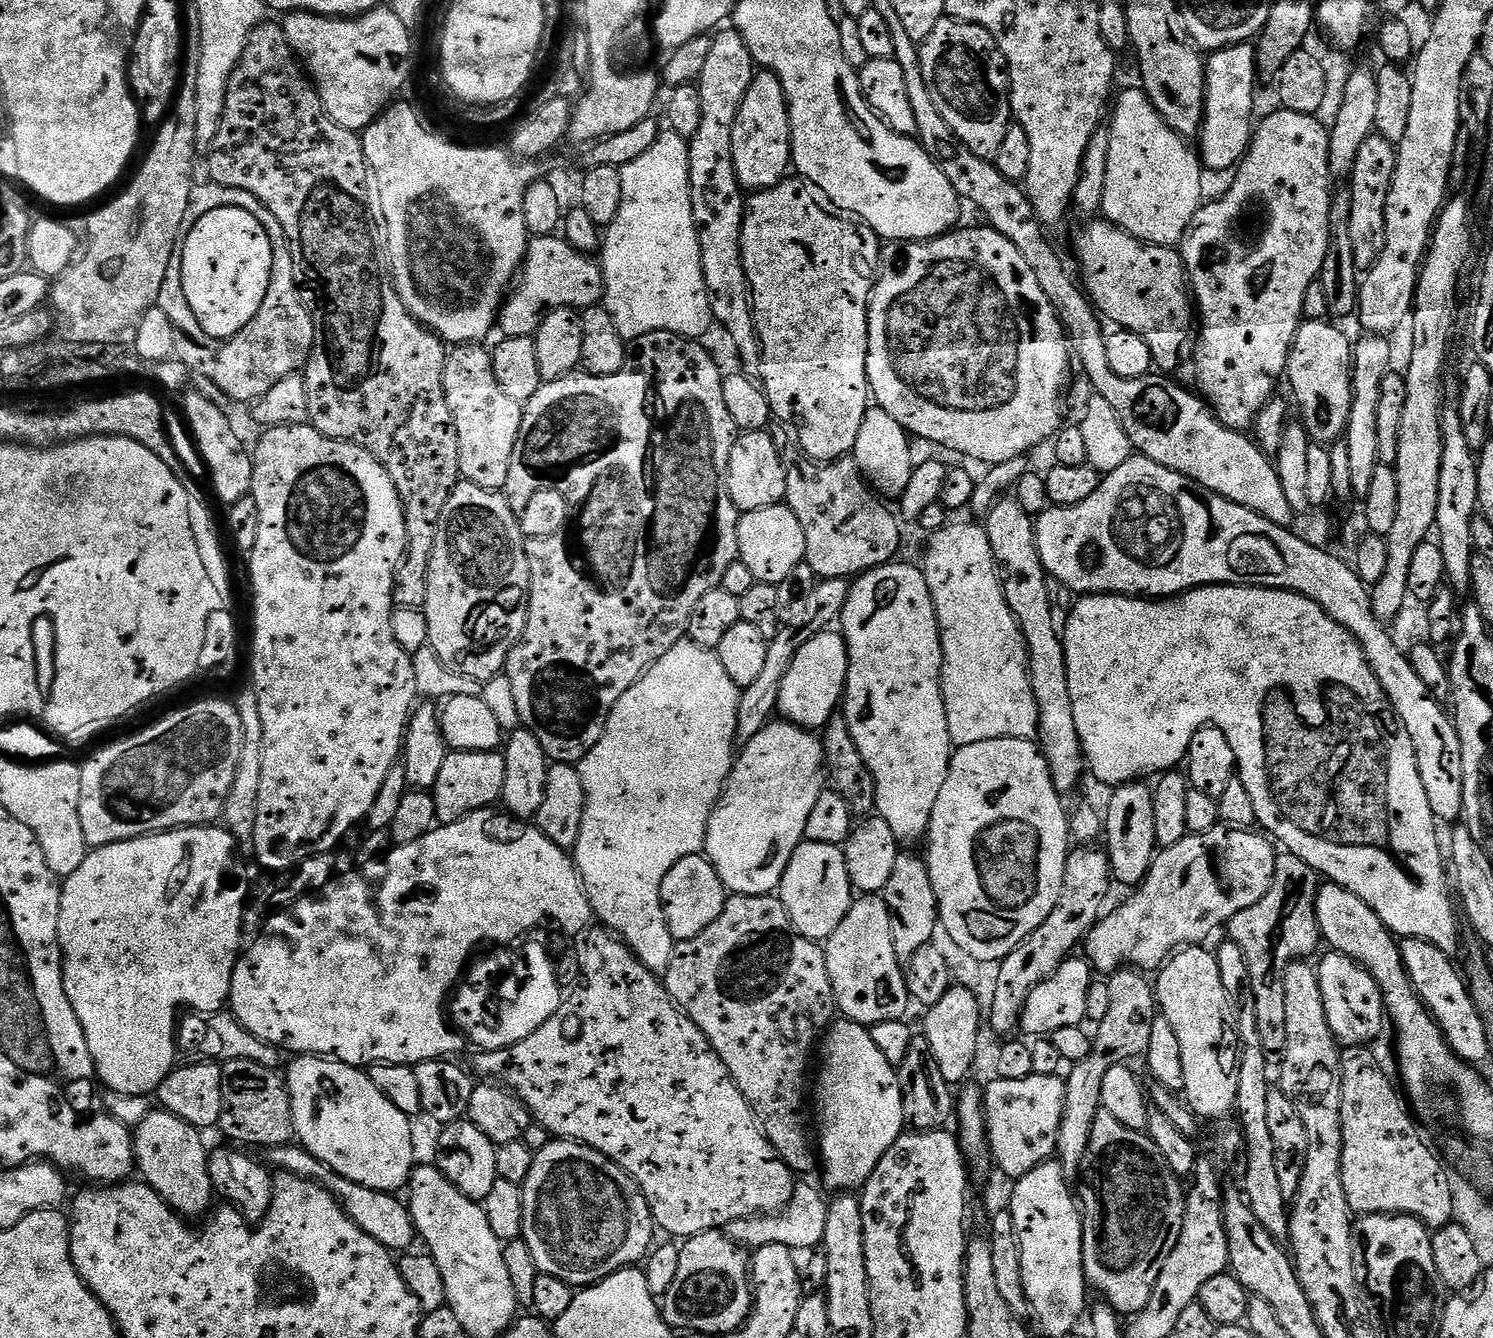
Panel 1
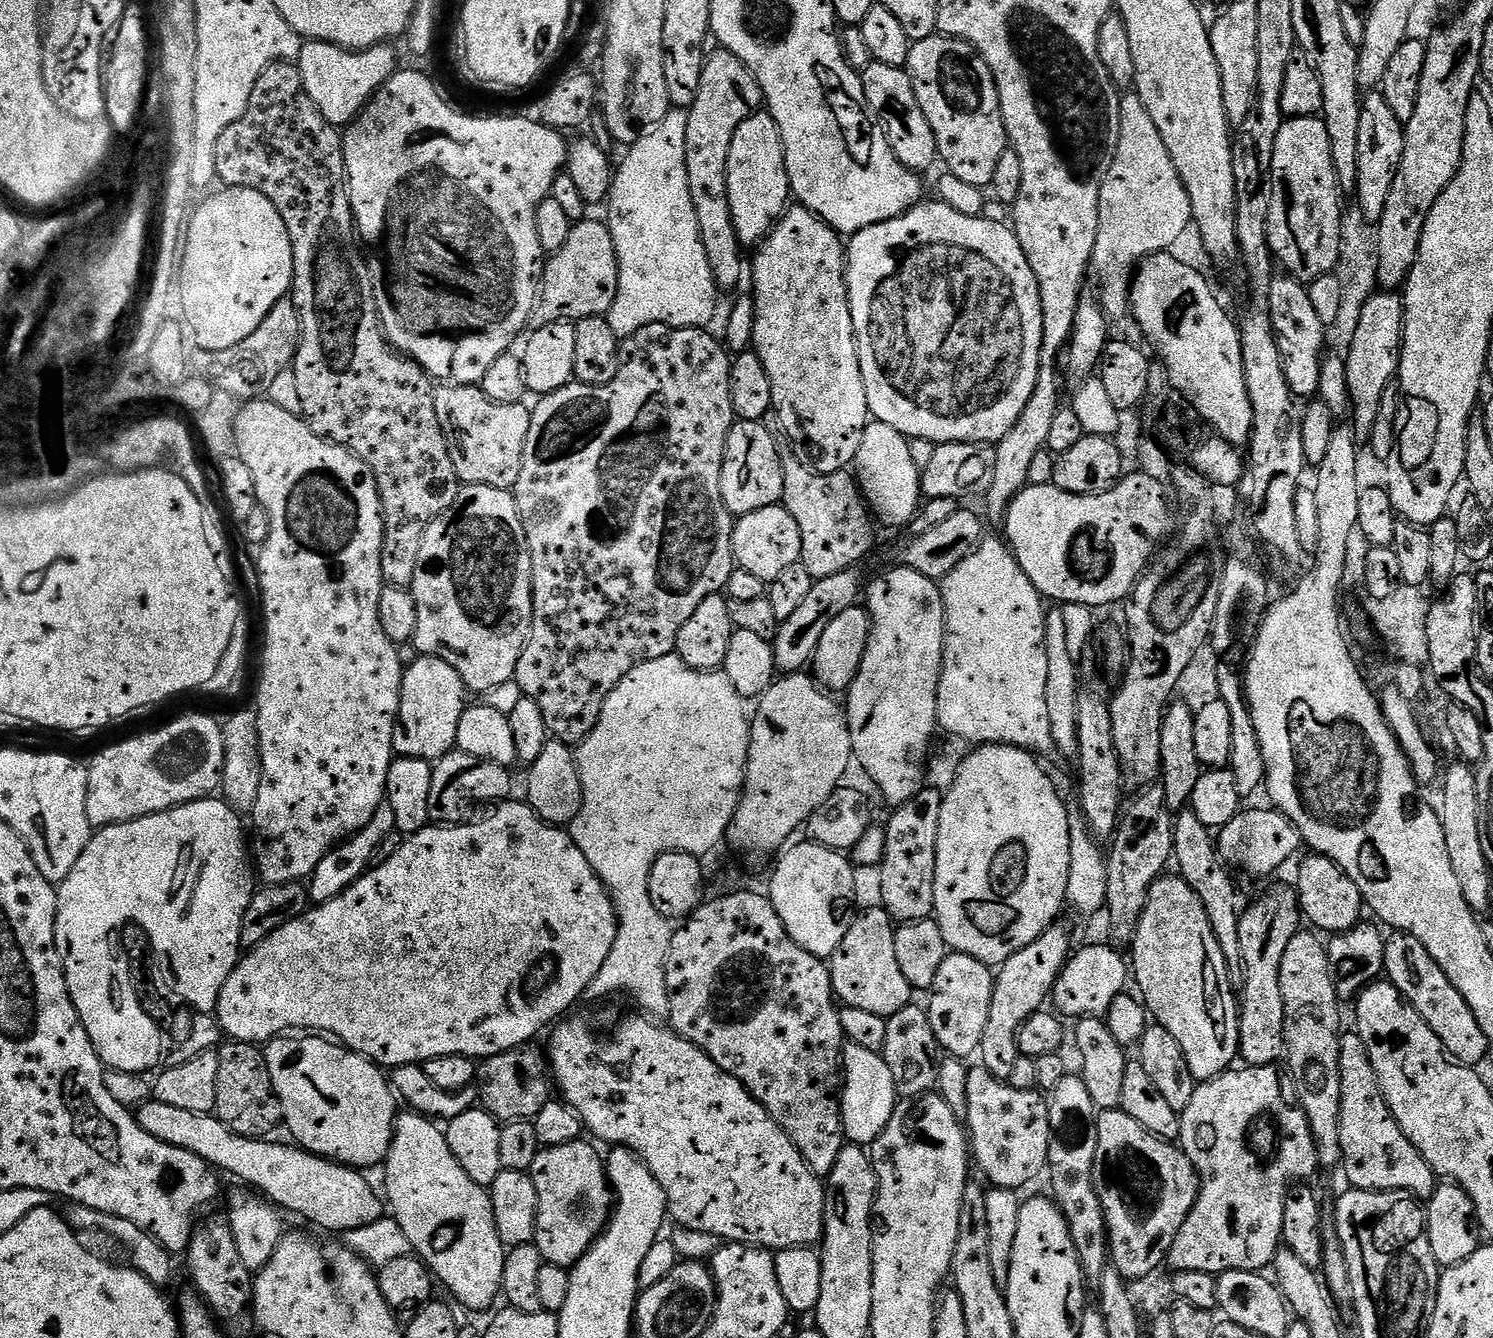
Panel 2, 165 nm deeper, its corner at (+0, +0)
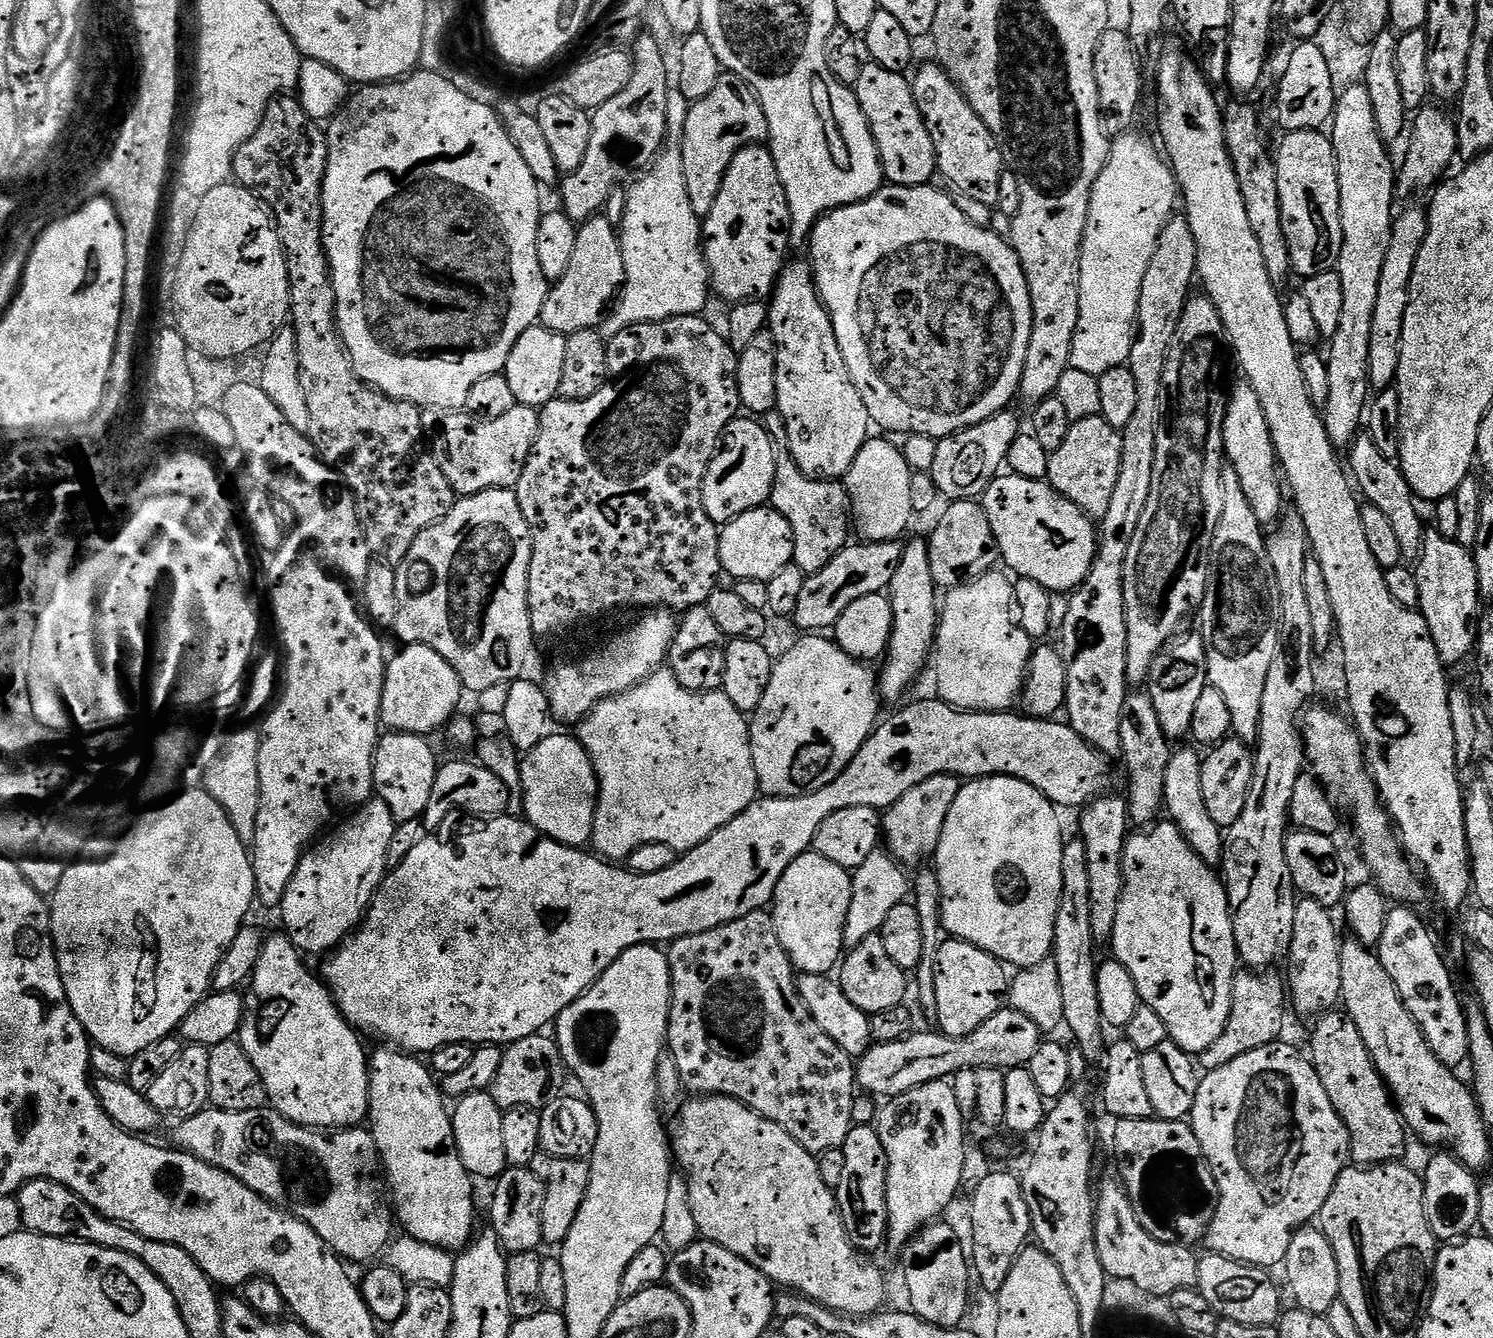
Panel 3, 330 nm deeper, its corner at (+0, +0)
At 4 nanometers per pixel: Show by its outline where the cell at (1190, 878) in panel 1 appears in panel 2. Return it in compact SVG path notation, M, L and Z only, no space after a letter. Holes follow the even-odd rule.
M1271 806L1242 810L1218 832L1218 847L1221 856L1229 865L1241 868L1252 876L1268 876L1276 872L1299 848L1302 841L1294 822Z

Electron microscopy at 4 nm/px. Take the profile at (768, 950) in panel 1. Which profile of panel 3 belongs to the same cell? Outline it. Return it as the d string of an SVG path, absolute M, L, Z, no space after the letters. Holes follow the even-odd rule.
M761 910L751 912L734 922L726 922L714 930L706 930L702 934L690 934L686 938L678 938L672 941L667 949L668 965L672 974L672 1005L670 1006L670 1018L668 1019L667 1051L674 1054L674 1062L678 1062L678 1073L681 1082L689 1093L697 1097L702 1096L729 1096L740 1100L747 1108L754 1109L758 1114L765 1116L770 1122L782 1126L794 1142L798 1142L808 1152L821 1154L820 1152L832 1152L843 1149L846 1142L846 1134L854 1127L852 1111L854 1102L858 1098L858 1085L856 1082L856 1064L853 1057L848 1054L834 1038L826 1035L826 1030L814 1022L802 1002L802 998L796 989L798 979L797 969L792 960L786 954L782 942L778 938L776 923L771 911Z

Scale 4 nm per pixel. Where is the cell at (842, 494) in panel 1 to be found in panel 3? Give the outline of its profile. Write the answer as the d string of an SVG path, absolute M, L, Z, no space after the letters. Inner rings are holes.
M779 415L767 417L766 427L776 445L776 469L772 487L771 507L790 522L794 538L792 563L797 564L806 574L822 570L835 556L847 548L850 543L850 505L848 491L843 483L835 480L817 480L807 476L794 462L792 452L788 449L788 434L782 427Z

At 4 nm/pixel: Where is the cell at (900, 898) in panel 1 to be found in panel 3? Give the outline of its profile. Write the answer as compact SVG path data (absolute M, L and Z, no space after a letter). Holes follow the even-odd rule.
M950 774L926 778L926 782L918 782L914 790L906 790L906 794L902 794L902 798L898 798L898 802L891 804L883 813L883 843L905 869L919 869L925 863L923 860L931 861L935 857L946 814L950 814L950 806L954 806L954 798L958 798L961 783L961 777Z

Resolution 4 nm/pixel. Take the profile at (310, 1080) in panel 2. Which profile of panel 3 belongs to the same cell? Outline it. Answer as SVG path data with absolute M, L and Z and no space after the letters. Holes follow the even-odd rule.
M286 935L268 936L264 941L264 949L258 958L258 966L252 974L250 989L252 988L252 997L249 995L246 1000L247 1011L244 1013L244 1022L240 1025L238 1039L240 1045L246 1050L250 1062L254 1062L254 1070L260 1072L260 1077L264 1079L264 1085L268 1091L268 1099L271 1107L279 1115L288 1120L293 1120L302 1128L315 1128L317 1130L339 1130L341 1128L354 1128L363 1125L369 1119L368 1114L368 1081L370 1079L370 1056L366 1051L364 1053L364 1044L361 1033L348 1023L348 1019L340 1012L340 1007L332 996L327 983L319 975L316 976L310 969L304 965L305 957L300 949L294 946L294 942Z

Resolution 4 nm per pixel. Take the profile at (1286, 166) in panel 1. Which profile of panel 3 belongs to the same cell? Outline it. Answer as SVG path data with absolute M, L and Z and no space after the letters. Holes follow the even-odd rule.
M1320 130L1289 132L1283 137L1280 149L1275 149L1278 170L1278 198L1282 206L1282 230L1286 230L1286 242L1290 246L1290 262L1293 273L1300 278L1333 271L1337 267L1342 250L1342 218L1340 217L1340 191L1336 151L1331 139Z

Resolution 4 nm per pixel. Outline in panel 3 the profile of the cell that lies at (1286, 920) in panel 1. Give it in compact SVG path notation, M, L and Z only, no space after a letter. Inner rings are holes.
M1240 970L1232 980L1232 1001L1230 1002L1230 1018L1226 1022L1226 1030L1218 1034L1212 1045L1206 1046L1204 1052L1199 1053L1198 1064L1204 1072L1213 1072L1234 1058L1242 1058L1242 1054L1250 1054L1250 1050L1258 1050L1258 1046L1277 1043L1284 1032L1284 1008L1286 1012L1286 984L1283 979L1275 976L1272 970Z

